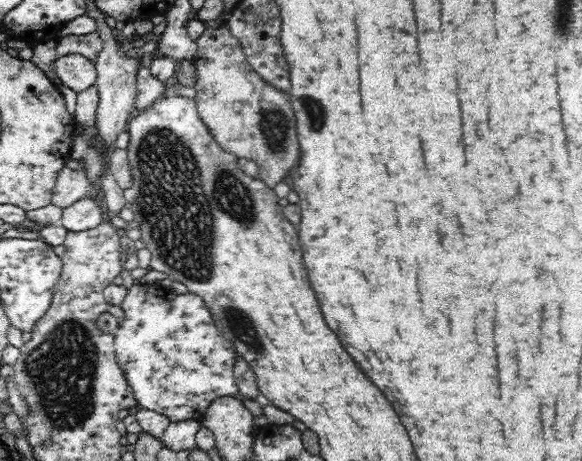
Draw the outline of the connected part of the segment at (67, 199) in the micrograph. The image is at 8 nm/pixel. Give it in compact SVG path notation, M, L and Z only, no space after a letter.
M83 166L81 169L65 167L58 176L51 202L61 208L66 208L78 199L87 198L93 187L91 180L87 169Z

